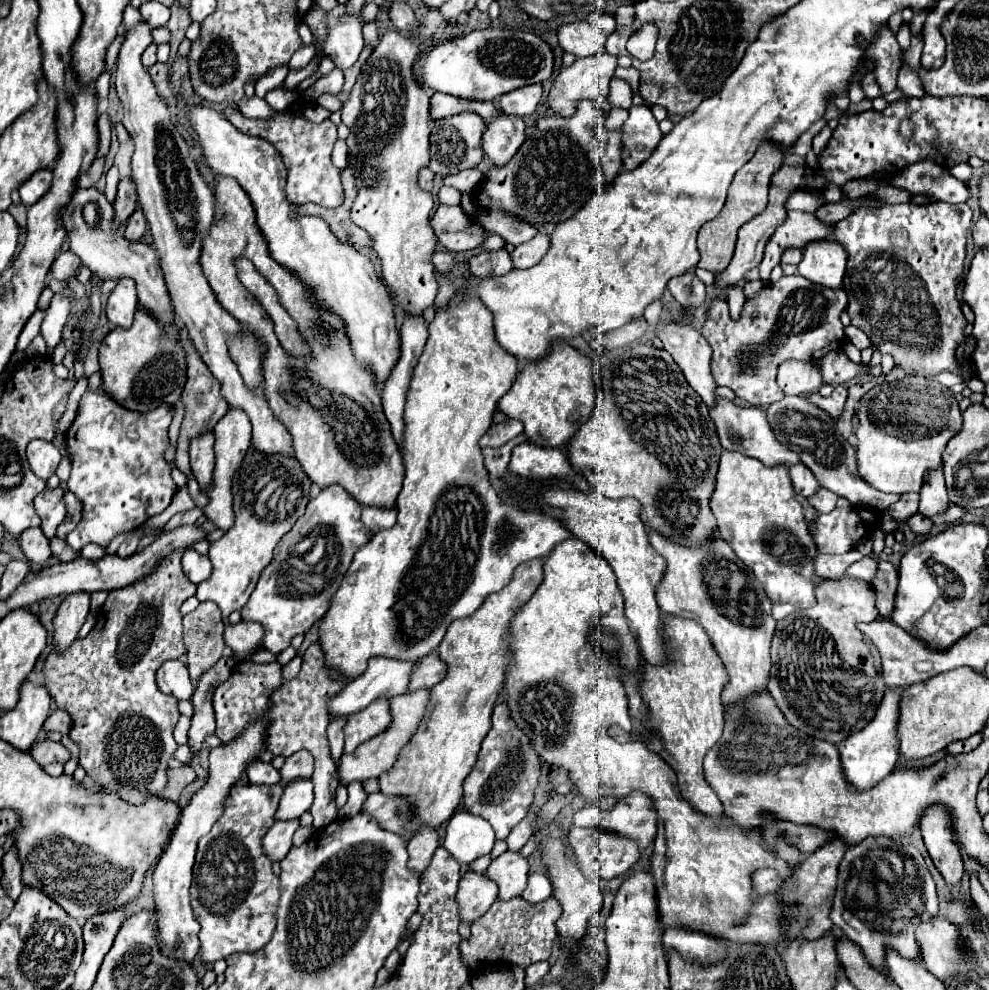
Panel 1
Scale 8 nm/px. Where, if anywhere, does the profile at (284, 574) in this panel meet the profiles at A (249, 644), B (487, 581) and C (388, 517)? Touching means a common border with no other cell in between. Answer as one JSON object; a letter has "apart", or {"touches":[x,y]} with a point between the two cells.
{"A":{"touches":[260,625]},"B":{"touches":[344,575]},"C":{"touches":[362,522]}}

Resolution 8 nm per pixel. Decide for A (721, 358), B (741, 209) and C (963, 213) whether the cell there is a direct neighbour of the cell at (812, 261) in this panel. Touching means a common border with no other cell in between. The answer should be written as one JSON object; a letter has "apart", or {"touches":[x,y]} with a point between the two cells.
{"A":{"touches":[818,283]},"B":"apart","C":{"touches":[846,260]}}

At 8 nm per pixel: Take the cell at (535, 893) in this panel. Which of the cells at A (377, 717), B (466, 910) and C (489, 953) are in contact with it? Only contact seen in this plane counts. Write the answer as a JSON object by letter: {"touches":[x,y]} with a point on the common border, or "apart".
{"A":"apart","B":"apart","C":{"touches":[534,903]}}

